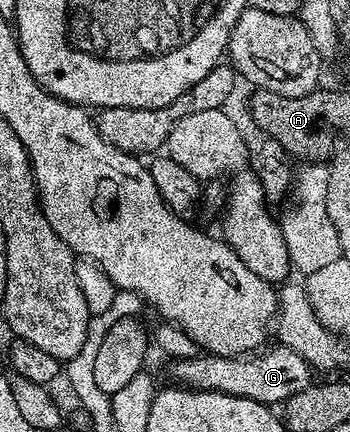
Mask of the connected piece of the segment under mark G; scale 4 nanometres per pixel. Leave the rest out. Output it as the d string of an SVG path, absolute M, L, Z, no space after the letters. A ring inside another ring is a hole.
M280 344L273 346L272 350L263 348L250 356L217 356L206 352L186 356L170 363L171 374L176 378L172 379L188 390L212 390L268 404L282 404L289 396L297 396L297 392L305 392L305 388L313 385L313 367L291 348Z

